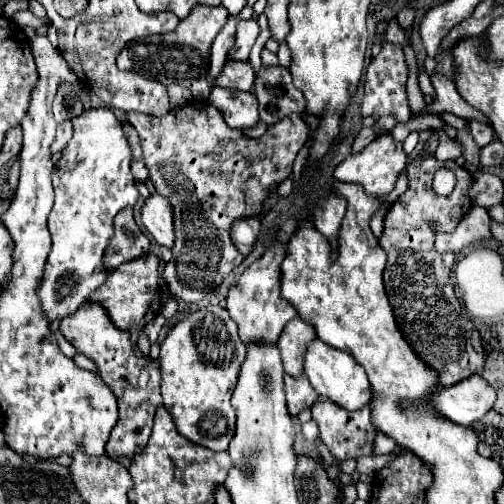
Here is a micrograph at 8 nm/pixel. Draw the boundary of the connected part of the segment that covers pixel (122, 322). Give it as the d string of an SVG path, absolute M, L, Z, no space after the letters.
M144 255L140 259L134 259L134 261L128 261L124 265L120 265L118 269L114 269L106 283L96 289L96 293L92 293L92 297L88 297L88 301L94 301L94 303L100 303L112 323L118 327L118 329L126 329L132 333L132 341L136 343L138 339L138 333L144 329L144 325L148 321L152 321L158 313L160 313L160 285L158 285L158 263L160 259L156 255Z

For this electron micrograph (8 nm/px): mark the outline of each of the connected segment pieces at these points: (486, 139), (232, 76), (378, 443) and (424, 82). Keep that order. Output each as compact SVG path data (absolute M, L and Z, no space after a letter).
M470 123L470 131L472 131L472 137L474 137L474 141L478 143L478 147L484 147L484 145L488 145L490 141L494 141L494 131L492 131L490 125Z
M230 59L220 77L212 81L212 85L218 87L228 87L228 89L240 89L240 91L250 91L254 85L254 69L248 61L234 61Z
M378 433L376 439L374 439L374 451L372 451L372 455L374 455L374 457L376 457L376 455L388 455L388 453L392 453L396 447L398 447L398 445L396 445L394 439L386 437L384 433Z
M422 68L418 76L419 87L424 95L430 95L433 99L435 97L434 87L432 86L430 77Z

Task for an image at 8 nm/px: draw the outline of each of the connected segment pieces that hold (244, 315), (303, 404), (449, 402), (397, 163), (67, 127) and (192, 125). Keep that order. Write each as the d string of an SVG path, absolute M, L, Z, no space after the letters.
M278 239L270 241L264 255L258 261L254 261L240 275L238 283L228 291L226 309L238 325L238 333L240 333L240 339L244 341L244 345L248 345L250 341L258 341L258 339L278 341L286 323L298 315L296 309L290 305L290 301L286 301L280 293L280 277L282 277L280 265L282 265L284 257L286 257L286 245Z
M284 375L284 391L286 391L286 405L288 405L288 413L292 417L296 417L302 409L310 407L314 403L314 399L318 399L318 393L312 389L308 377L290 377Z
M472 375L452 387L440 387L432 395L432 405L450 421L458 425L472 425L480 421L496 401L496 391L482 375Z
M386 133L386 135L380 135L378 139L374 139L364 151L348 155L334 169L334 177L342 183L360 183L366 193L376 195L376 197L384 197L394 189L394 185L396 185L400 173L404 171L406 163L408 163L408 157L402 149L402 143L398 143L390 133Z
M66 121L66 123L62 123L62 125L58 127L58 135L56 135L54 143L52 143L52 155L58 153L70 139L72 139L72 123Z
M194 99L186 107L172 109L164 117L148 117L144 113L126 113L126 117L128 123L140 135L144 163L150 171L150 179L156 191L164 195L172 205L170 207L164 197L154 193L142 207L142 223L146 231L152 235L152 239L162 247L168 249L174 247L172 259L166 263L162 277L174 299L196 303L204 299L210 291L214 291L214 287L218 287L222 279L228 277L232 269L236 269L244 261L240 251L230 241L230 225L242 217L250 215L258 217L270 193L274 193L278 185L292 175L292 163L298 151L304 147L308 127L300 115L292 113L292 117L284 117L284 121L270 125L262 137L252 139L244 135L240 129L228 129L228 125L224 125L224 117L220 117L220 111L212 103L198 99Z

